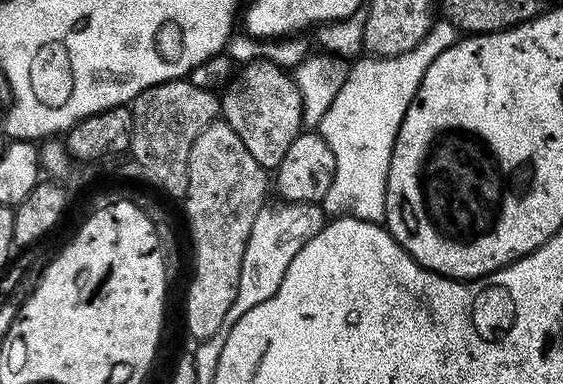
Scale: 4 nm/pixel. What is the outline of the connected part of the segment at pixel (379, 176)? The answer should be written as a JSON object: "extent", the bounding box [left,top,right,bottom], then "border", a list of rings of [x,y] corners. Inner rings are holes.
{"extent":[317,19,460,223],"border":[[[439,19],[411,51],[392,57],[367,55],[364,61],[348,68],[345,87],[337,91],[337,99],[329,103],[329,111],[325,111],[317,126],[317,132],[329,143],[329,151],[333,151],[333,159],[337,159],[333,183],[321,202],[325,214],[335,219],[376,223],[384,220],[389,163],[405,111],[417,95],[421,79],[425,79],[425,71],[429,71],[429,63],[441,51],[453,47],[460,37],[453,23]]]}

